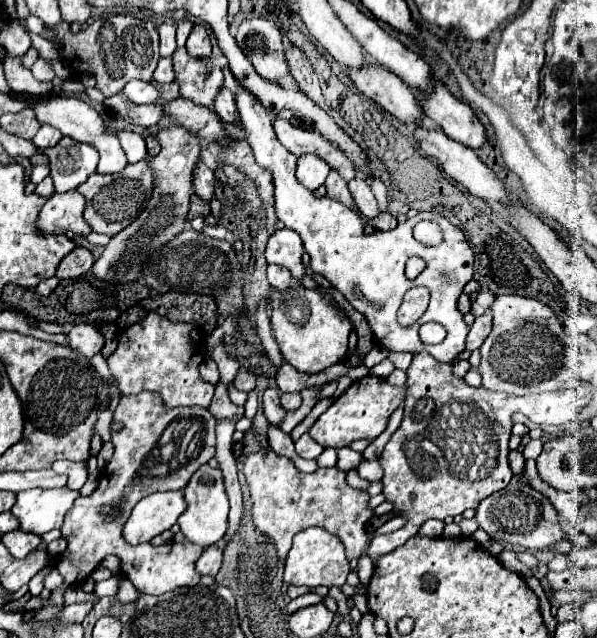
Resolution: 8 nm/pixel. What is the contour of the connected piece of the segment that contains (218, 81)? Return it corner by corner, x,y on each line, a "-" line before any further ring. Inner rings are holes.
180,47
172,55
172,63
180,95
212,109
212,101
224,83
222,71
212,63
212,59
194,59
184,47

